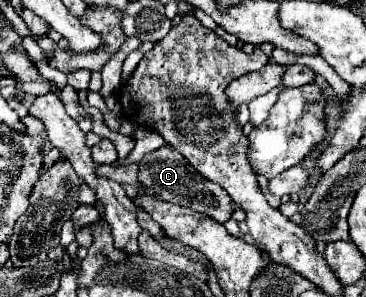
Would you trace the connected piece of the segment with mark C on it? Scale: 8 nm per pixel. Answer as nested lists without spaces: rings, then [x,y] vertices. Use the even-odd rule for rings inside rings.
[[[164,145],[164,147],[144,155],[140,165],[142,165],[142,175],[140,175],[142,185],[146,189],[150,189],[156,197],[160,197],[162,201],[186,205],[198,213],[206,213],[208,217],[212,217],[218,223],[224,223],[226,219],[232,217],[232,211],[236,209],[236,205],[232,203],[230,195],[220,185],[216,185],[216,183],[204,179],[200,173],[196,173],[196,169],[176,149],[170,149],[170,145]]]

